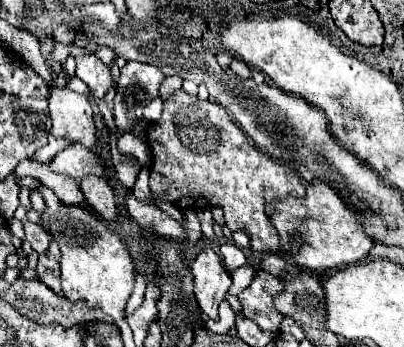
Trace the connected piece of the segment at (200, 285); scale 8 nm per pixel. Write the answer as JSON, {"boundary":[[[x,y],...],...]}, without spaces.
{"boundary":[[[210,248],[202,250],[190,268],[194,274],[194,294],[196,294],[198,306],[208,318],[216,320],[218,304],[224,300],[232,284],[232,278],[222,266],[220,256]]]}

